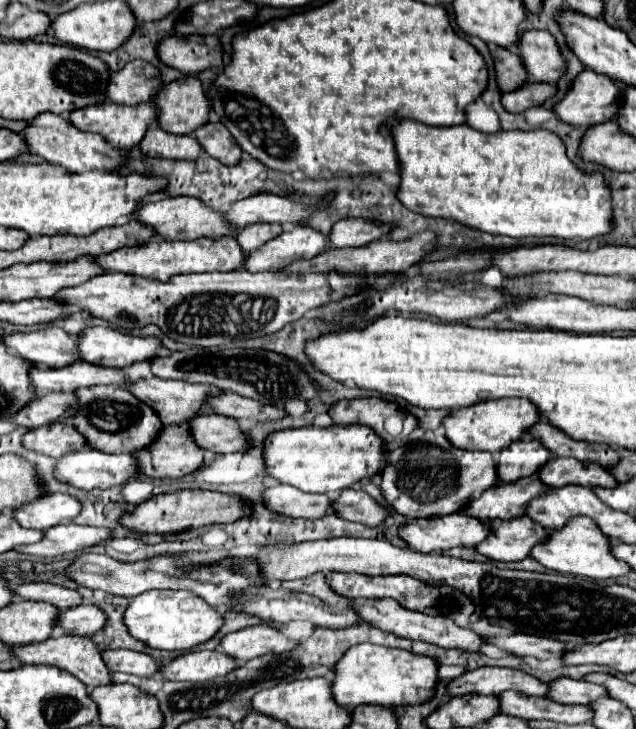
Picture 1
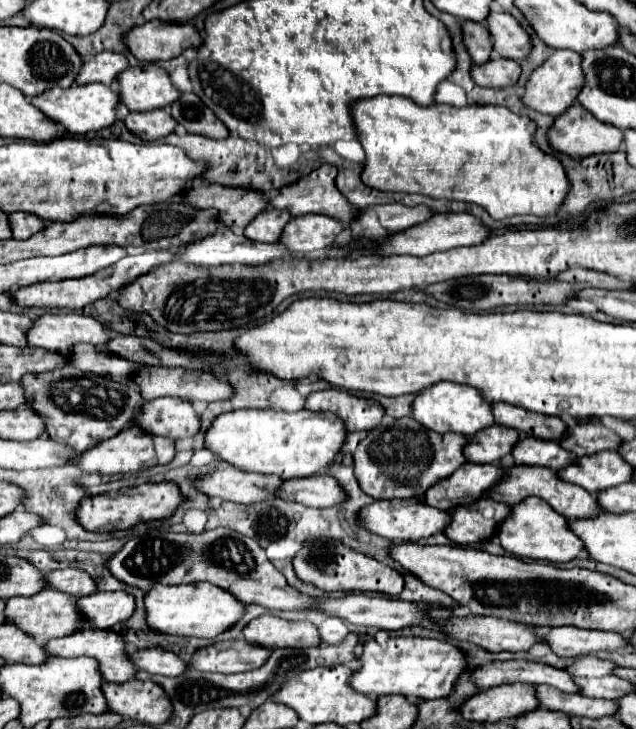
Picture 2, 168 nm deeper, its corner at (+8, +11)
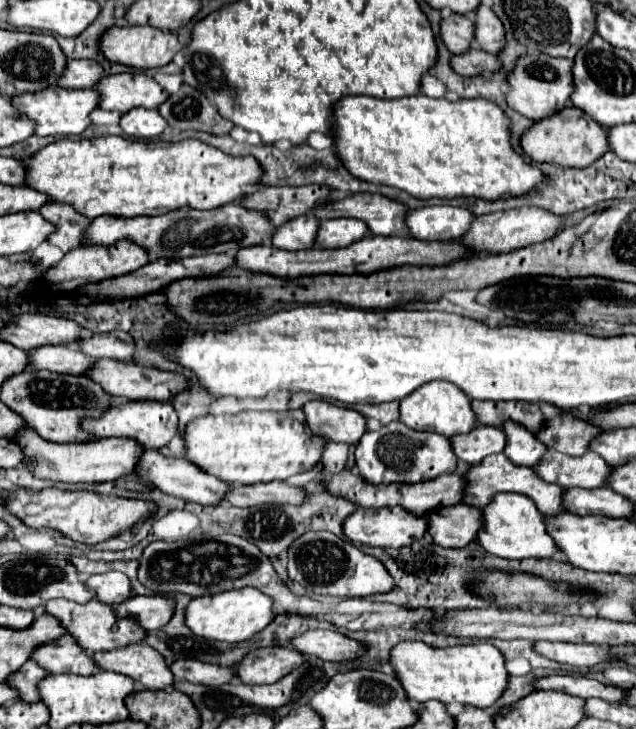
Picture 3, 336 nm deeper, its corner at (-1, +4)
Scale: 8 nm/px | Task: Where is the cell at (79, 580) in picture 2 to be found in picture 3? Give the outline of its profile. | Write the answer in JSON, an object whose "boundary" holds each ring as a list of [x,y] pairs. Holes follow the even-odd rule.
{"boundary":[[[106,572],[106,574],[94,574],[86,580],[86,586],[92,588],[98,594],[98,600],[108,604],[122,604],[128,598],[136,596],[136,592],[130,586],[130,580],[122,572]]]}

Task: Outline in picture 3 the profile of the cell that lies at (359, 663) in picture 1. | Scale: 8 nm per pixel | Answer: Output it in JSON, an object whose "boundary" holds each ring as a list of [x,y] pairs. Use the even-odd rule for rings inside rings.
{"boundary":[[[400,642],[390,652],[390,664],[406,688],[406,694],[410,694],[410,700],[416,702],[440,700],[444,704],[462,702],[466,706],[488,708],[506,692],[508,684],[506,658],[490,642],[452,648],[434,648],[424,642]]]}

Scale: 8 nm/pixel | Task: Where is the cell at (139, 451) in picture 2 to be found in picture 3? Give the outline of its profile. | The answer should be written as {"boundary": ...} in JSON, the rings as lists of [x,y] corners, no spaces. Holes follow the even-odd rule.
{"boundary":[[[26,428],[24,432],[20,432],[14,438],[14,442],[20,444],[20,448],[24,450],[28,470],[36,478],[48,478],[48,480],[54,480],[54,482],[86,482],[86,484],[112,482],[120,476],[130,474],[134,460],[138,460],[138,452],[142,452],[142,448],[138,448],[136,440],[126,440],[126,438],[88,440],[88,442],[80,442],[80,444],[78,442],[56,444],[56,442],[44,440],[32,428]]]}

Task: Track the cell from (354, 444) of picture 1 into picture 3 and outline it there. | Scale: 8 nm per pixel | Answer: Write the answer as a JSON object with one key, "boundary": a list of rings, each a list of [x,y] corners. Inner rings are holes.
{"boundary":[[[244,410],[238,414],[200,416],[184,428],[186,458],[202,472],[226,480],[228,484],[258,484],[272,480],[286,480],[294,474],[306,472],[320,462],[326,440],[314,436],[306,428],[302,410],[286,412],[256,412]]]}

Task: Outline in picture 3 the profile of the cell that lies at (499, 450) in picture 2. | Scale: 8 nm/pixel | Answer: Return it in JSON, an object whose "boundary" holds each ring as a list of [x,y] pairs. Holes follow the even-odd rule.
{"boundary":[[[476,424],[476,428],[472,432],[452,436],[450,444],[454,448],[454,454],[460,460],[464,460],[468,464],[480,464],[486,456],[502,452],[506,438],[502,434],[502,428]]]}

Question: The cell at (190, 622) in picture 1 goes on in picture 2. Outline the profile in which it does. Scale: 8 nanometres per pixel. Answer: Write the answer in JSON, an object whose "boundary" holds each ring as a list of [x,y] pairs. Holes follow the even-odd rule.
{"boundary":[[[155,583],[151,591],[145,595],[143,603],[145,603],[145,621],[149,629],[173,637],[213,639],[243,615],[243,603],[235,601],[233,595],[211,583],[191,583],[191,585]]]}

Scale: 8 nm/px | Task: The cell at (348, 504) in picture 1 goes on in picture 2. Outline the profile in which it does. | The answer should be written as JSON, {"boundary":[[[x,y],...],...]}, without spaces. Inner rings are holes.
{"boundary":[[[331,475],[307,477],[301,481],[285,481],[279,493],[281,499],[293,499],[307,507],[335,507],[347,501],[347,493],[341,483]]]}

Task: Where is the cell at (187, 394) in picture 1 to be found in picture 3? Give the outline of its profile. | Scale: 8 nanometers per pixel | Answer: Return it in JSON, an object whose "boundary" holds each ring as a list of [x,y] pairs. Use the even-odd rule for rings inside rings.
{"boundary":[[[42,346],[30,352],[30,366],[56,374],[84,374],[90,364],[94,364],[94,360],[76,352],[74,346]]]}

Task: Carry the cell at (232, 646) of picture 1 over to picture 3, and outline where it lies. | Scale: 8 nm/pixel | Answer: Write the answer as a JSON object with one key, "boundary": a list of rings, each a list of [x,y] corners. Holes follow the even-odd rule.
{"boundary":[[[308,630],[304,636],[292,640],[292,646],[306,656],[316,656],[320,660],[348,662],[364,654],[364,644],[344,636],[338,630]]]}

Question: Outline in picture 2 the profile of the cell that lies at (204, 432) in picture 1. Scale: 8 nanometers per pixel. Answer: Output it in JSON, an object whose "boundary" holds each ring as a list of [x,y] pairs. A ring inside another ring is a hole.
{"boundary":[[[161,397],[145,403],[145,409],[135,423],[149,433],[175,441],[195,437],[201,431],[199,413],[189,401],[181,401],[179,397]]]}

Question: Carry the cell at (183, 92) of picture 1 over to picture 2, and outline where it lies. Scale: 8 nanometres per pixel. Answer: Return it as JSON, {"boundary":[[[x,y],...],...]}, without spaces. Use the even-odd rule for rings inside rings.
{"boundary":[[[157,63],[129,67],[127,73],[121,73],[117,83],[121,89],[121,101],[131,111],[167,109],[181,97],[181,91],[173,85],[169,73]]]}

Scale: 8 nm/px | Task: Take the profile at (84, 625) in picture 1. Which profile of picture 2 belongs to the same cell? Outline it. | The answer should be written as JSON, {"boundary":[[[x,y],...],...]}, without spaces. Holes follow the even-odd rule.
{"boundary":[[[99,591],[77,599],[77,609],[93,627],[111,629],[113,625],[131,617],[135,603],[125,591]]]}

